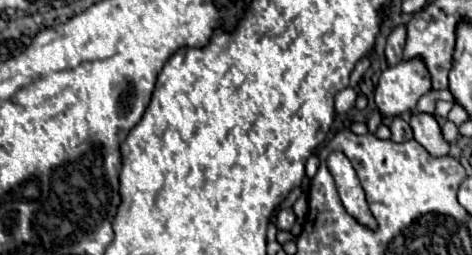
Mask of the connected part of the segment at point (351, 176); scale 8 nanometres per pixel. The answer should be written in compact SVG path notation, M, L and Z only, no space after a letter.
M331 152L327 158L327 166L329 172L335 178L337 184L337 192L345 210L363 226L367 226L369 230L377 230L377 222L365 202L365 194L363 188L359 184L359 178L355 174L355 168L351 166L349 158L343 152Z

